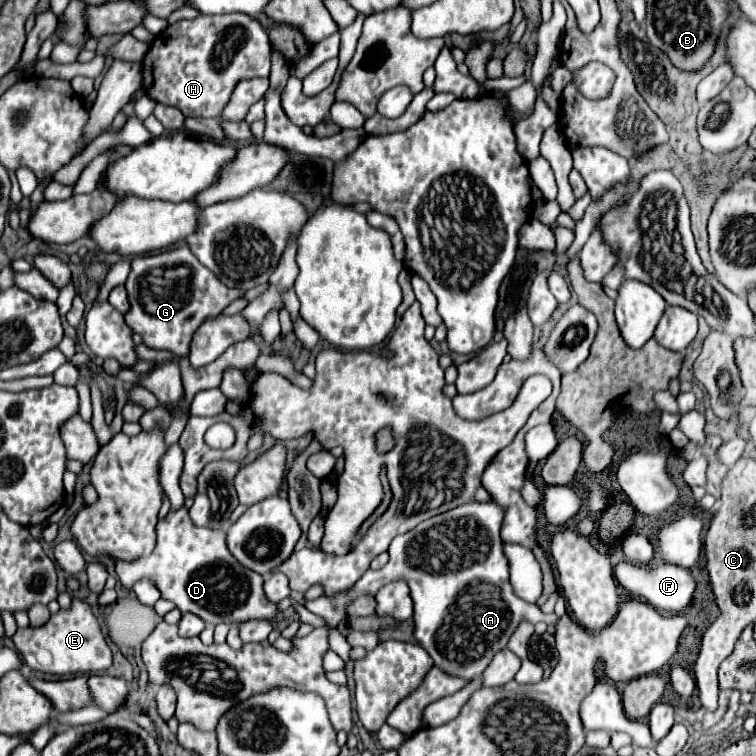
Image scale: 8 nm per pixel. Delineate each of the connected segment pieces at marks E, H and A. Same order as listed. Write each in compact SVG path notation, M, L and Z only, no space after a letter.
M77 597L71 601L69 609L59 609L45 625L17 629L17 633L13 635L13 643L31 669L49 675L97 673L113 665L113 653L103 637L103 631L91 605Z
M245 13L229 15L201 15L197 19L183 19L161 31L151 43L143 59L143 89L163 105L177 107L185 117L221 117L221 109L229 103L235 85L243 79L269 77L271 69L271 41L261 23Z
M471 501L461 507L451 509L447 513L435 515L435 517L419 523L409 533L397 535L389 546L389 563L379 571L369 569L357 581L357 585L353 585L353 589L349 589L349 593L337 593L337 597L321 595L321 599L305 601L303 605L311 613L323 617L331 627L337 627L337 623L347 617L345 605L349 605L349 601L353 601L353 597L375 596L382 585L403 579L409 583L411 599L415 603L413 637L429 653L435 667L439 667L443 673L449 673L451 677L461 677L465 681L481 677L481 673L487 669L493 655L499 649L507 647L507 641L509 641L511 633L517 629L517 625L521 623L521 619L529 619L531 623L537 623L537 621L543 621L543 617L545 617L537 605L523 601L513 591L513 585L509 581L509 559L503 553L503 541L499 537L501 521L503 521L503 509L493 501L487 501L487 503Z

